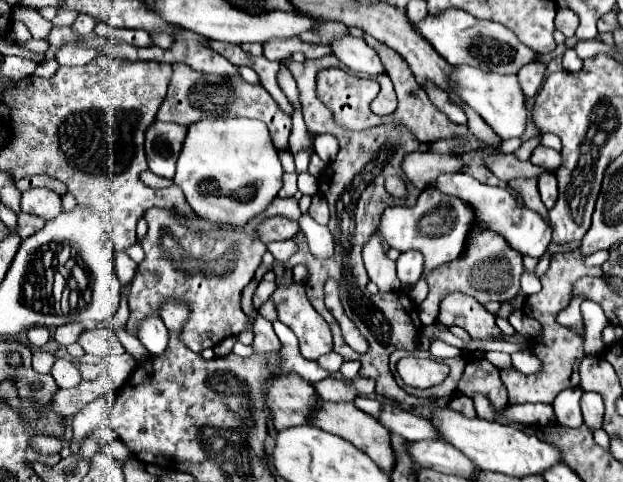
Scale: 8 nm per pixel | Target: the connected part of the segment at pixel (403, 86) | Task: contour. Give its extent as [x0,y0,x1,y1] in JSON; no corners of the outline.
[363,33,487,153]

